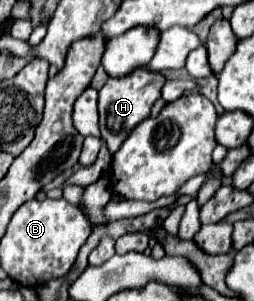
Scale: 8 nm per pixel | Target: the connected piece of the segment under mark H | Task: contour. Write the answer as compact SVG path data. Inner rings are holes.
M145 66L133 70L127 76L109 78L105 82L105 86L99 90L99 130L111 154L123 144L129 132L149 116L151 106L161 96L161 88L165 82L167 78L163 74L153 74L151 70L145 70Z

